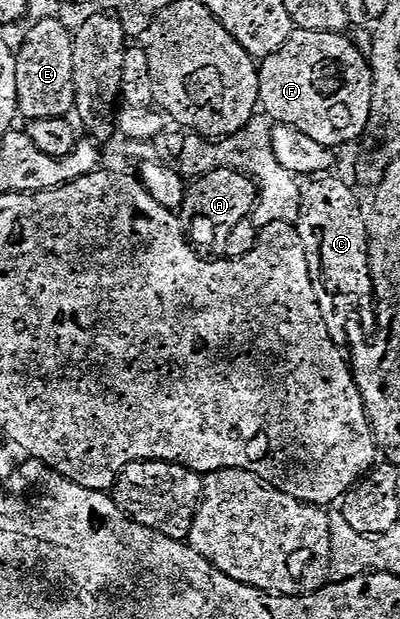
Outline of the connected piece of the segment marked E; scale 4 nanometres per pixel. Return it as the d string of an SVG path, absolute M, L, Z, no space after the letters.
M61 18L47 19L34 23L25 36L21 49L16 49L17 58L17 111L26 121L60 120L74 111L76 102L75 71L72 48L74 33L65 29Z

